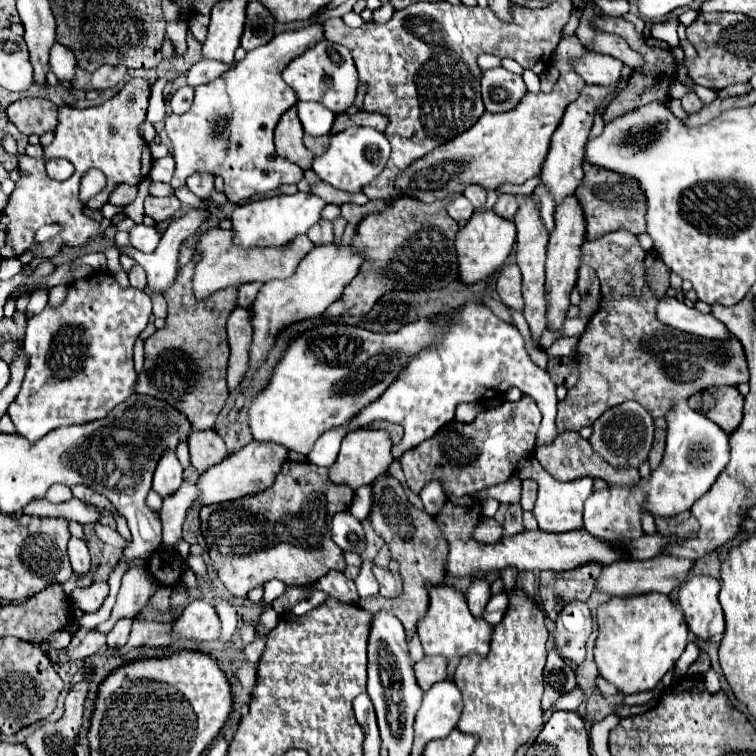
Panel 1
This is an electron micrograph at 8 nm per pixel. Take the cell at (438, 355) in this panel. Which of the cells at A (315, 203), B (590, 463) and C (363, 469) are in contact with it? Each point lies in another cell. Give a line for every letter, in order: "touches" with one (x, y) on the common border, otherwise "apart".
A: apart
B: touches (548, 444)
C: touches (342, 440)

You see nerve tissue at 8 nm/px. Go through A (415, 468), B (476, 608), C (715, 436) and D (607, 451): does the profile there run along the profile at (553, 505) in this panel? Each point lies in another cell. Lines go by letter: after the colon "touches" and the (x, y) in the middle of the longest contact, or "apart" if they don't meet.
A: touches (520, 460)
B: apart
C: touches (583, 508)
D: apart

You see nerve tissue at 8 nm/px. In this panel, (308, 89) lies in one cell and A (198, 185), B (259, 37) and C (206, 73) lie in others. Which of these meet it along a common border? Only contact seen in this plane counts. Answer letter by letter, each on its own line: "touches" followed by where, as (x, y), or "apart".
A: apart
B: apart
C: apart

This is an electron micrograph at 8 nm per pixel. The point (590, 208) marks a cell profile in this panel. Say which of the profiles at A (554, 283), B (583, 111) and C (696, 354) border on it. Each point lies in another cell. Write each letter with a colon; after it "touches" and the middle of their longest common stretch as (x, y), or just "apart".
A: touches (583, 214)
B: touches (582, 176)
C: touches (613, 232)

